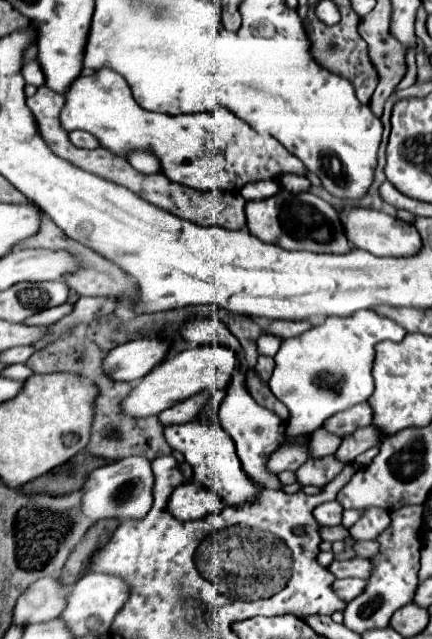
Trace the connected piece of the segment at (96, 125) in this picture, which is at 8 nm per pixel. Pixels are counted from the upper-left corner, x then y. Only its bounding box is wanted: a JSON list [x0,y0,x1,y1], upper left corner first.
[61,71,305,191]

